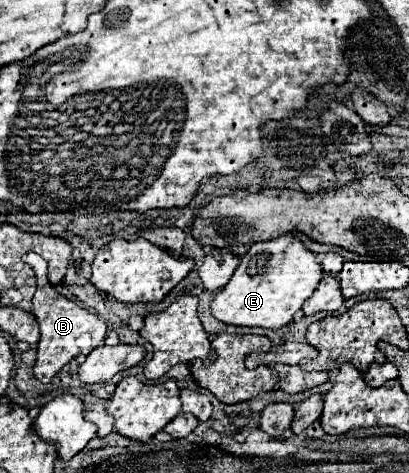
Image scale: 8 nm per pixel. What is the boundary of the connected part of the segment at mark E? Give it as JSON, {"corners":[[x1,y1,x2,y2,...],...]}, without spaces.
{"corners":[[283,235,273,241,255,243,241,259,231,281,211,301,211,315,227,325,281,329,301,309,305,299,313,295,323,277,315,255,303,247,293,235]]}

